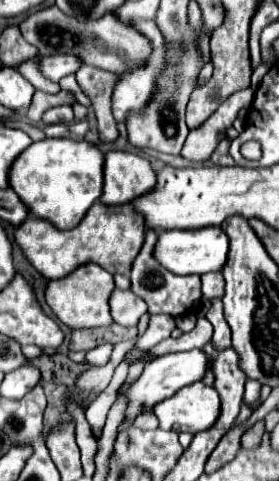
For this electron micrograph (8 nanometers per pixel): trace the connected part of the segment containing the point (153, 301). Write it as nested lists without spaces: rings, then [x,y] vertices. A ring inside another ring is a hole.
[[[147,230],[143,248],[137,254],[133,268],[131,268],[131,290],[147,302],[151,314],[169,314],[169,316],[177,318],[177,316],[191,312],[193,302],[201,298],[201,282],[199,282],[199,276],[195,276],[195,274],[177,276],[177,274],[169,274],[163,266],[157,266],[157,262],[153,262],[153,258],[151,258],[155,240],[157,240],[157,232]]]

